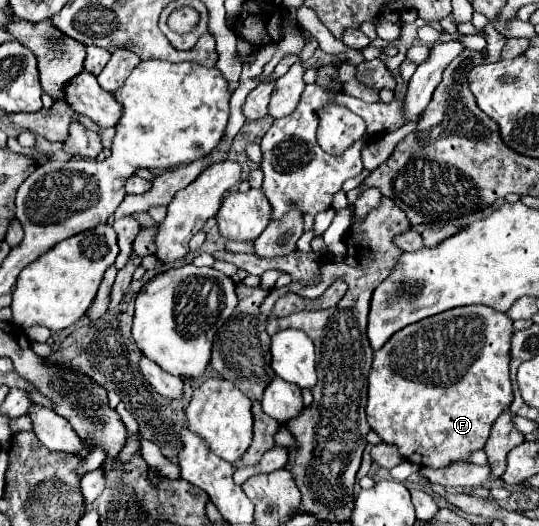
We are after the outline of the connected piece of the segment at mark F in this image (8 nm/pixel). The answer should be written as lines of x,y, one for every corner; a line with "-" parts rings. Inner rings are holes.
459,306
455,310
447,310
447,314
437,314
435,318
425,318
421,322
415,322
411,326
405,326
403,330
399,330
399,334
391,336
389,342
383,346
383,350
375,352
375,360
369,372
369,400
367,400
367,422
371,426
373,432
379,434
379,438
385,444
393,444
397,446
399,454
419,466
427,466
433,470
441,470
441,468
449,468
457,462
469,462
469,456
477,450
483,450
489,434
491,434
491,426
493,422
499,418
499,414
509,408
511,400
513,400
513,388
511,388
511,374
509,374
509,350
511,350
511,336
513,336
513,322
511,318
507,318
507,312
499,312
491,306

